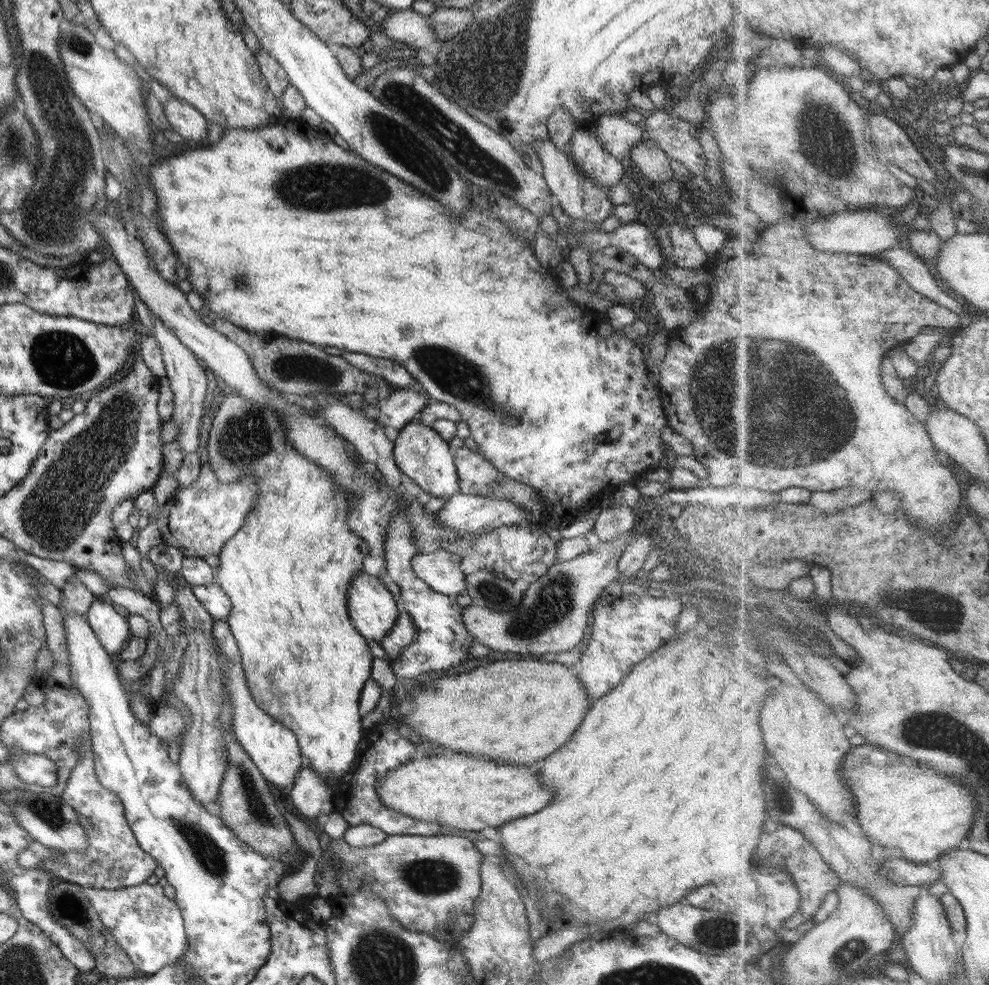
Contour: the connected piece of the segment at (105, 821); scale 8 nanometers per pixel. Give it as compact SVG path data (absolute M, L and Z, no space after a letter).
M91 738L85 740L81 746L77 746L75 752L79 758L60 798L78 814L78 820L88 836L88 847L82 851L68 852L53 849L58 853L58 857L48 859L36 868L49 873L57 880L79 884L82 887L116 890L120 887L146 883L146 880L155 874L155 869L159 865L138 845L126 820L124 806L120 803L119 797L98 781Z

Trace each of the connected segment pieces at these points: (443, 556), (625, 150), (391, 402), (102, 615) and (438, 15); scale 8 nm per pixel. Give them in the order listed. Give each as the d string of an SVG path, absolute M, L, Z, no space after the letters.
M446 550L427 554L418 552L412 557L412 570L430 588L452 597L463 594L467 590L460 561L458 555Z
M604 114L596 124L596 135L604 149L622 162L634 145L646 138L642 125L632 124L622 114Z
M396 388L386 400L376 405L378 418L376 416L375 421L386 428L402 429L420 416L427 403L419 391Z
M96 598L90 605L86 618L102 647L111 656L116 657L132 635L127 617L119 614L112 607L112 603L104 598Z
M440 6L428 18L434 35L446 41L474 24L474 15L468 9L451 9Z

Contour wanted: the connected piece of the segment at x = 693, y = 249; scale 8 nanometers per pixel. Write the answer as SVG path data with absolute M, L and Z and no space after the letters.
M672 223L663 225L660 231L665 232L665 229L668 230L670 242L672 242L672 246L675 250L677 268L694 271L705 266L710 256L698 245L698 241L694 239L690 228Z

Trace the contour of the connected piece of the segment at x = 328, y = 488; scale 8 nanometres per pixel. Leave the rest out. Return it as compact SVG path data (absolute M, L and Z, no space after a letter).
M236 392L226 396L226 400L218 406L218 412L214 416L214 424L210 428L210 438L208 438L208 461L210 461L210 465L212 465L220 483L232 483L232 481L240 479L242 475L250 473L250 475L257 476L257 485L260 489L260 498L258 498L259 502L256 502L256 508L246 516L242 528L236 532L236 535L222 546L222 550L218 554L220 564L215 569L215 582L222 587L232 603L231 613L226 622L240 651L248 690L253 696L254 702L264 712L267 712L268 716L272 716L274 720L278 720L291 732L294 732L305 763L309 764L318 774L318 777L326 782L330 778L340 779L356 765L357 755L363 745L365 736L362 730L363 716L358 713L358 706L362 688L364 688L365 682L371 678L372 661L374 659L374 656L370 653L368 641L354 628L353 620L348 616L348 585L358 573L363 572L362 562L370 552L368 544L356 534L353 534L350 526L348 526L348 513L350 513L350 505L352 504L350 504L344 488L340 488L322 466L310 462L306 456L302 456L288 442L284 426L282 426L282 416L280 416L278 410L274 410L266 404L252 403Z

